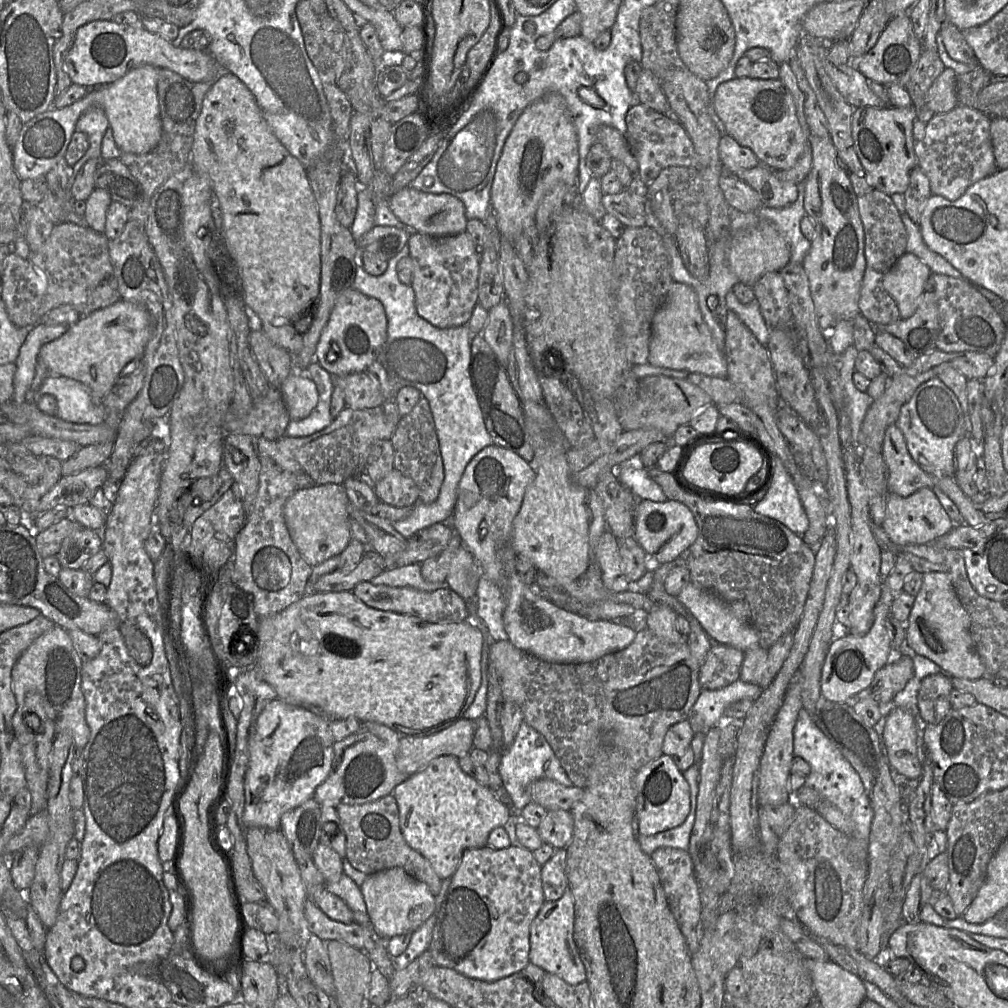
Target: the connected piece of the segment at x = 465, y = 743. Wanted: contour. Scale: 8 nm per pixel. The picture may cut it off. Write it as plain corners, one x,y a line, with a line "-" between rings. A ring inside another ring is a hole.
461,718
427,736
401,736
396,753
398,770
412,776
433,759
444,755
461,758
473,748
475,721

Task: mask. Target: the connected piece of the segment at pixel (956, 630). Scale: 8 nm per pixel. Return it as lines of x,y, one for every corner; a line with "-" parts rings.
947,573
923,574
921,589
915,597
905,625
908,650
912,654
927,657
951,677
975,680
986,676
985,666
975,650
970,635
969,615
962,606

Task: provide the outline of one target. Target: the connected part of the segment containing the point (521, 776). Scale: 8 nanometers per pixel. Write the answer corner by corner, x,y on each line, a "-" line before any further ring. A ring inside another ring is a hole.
525,721
521,723
514,743
501,753
499,774
506,790
508,805
518,813
531,803
528,786
536,780
551,779
563,786
573,786
545,737

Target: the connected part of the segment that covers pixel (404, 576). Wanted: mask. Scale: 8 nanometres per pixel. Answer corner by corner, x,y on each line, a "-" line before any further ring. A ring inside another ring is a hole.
412,563
398,568
383,571
369,581
373,585
387,585
391,587
412,587
421,591
435,591
449,587
446,582
433,583
425,580
421,575
421,563

